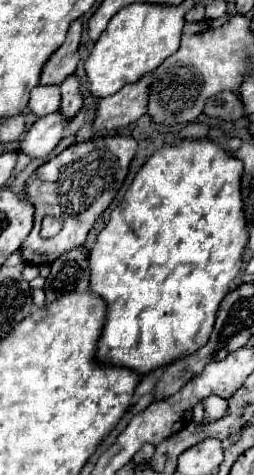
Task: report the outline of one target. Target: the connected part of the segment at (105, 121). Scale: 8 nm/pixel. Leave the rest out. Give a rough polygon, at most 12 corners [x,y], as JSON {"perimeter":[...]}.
{"perimeter":[[152,74],[102,98],[96,128],[114,130],[148,112]]}

